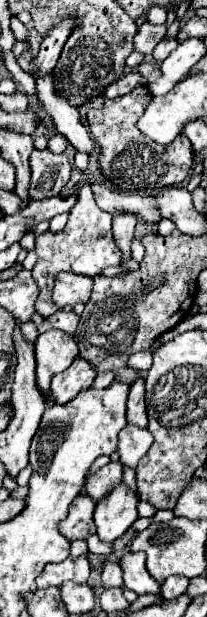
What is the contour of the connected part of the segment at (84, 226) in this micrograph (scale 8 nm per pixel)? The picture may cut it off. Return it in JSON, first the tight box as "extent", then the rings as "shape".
{"extent":[33,186,121,318],"shape":[[[83,186],[79,192],[79,198],[77,198],[77,204],[69,212],[67,226],[59,234],[45,232],[37,238],[35,252],[37,252],[39,260],[33,268],[33,278],[39,286],[39,296],[35,300],[35,308],[43,318],[47,318],[59,310],[51,300],[51,292],[53,292],[53,280],[61,270],[73,272],[73,274],[83,274],[83,276],[95,276],[107,266],[119,266],[121,250],[115,246],[111,222],[113,222],[113,216],[109,212],[103,212],[97,206],[91,186]]]}

